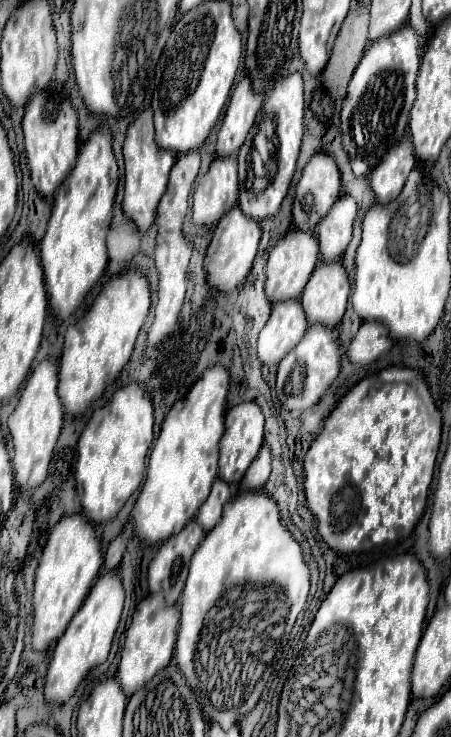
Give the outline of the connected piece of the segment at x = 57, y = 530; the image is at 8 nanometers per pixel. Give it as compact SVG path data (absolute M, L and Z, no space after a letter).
M82 514L64 516L52 528L34 582L34 628L32 628L34 650L46 650L64 634L68 622L72 620L76 610L82 606L86 594L90 592L92 580L98 576L102 562L104 558L100 550L100 540L96 538L96 530L86 516Z

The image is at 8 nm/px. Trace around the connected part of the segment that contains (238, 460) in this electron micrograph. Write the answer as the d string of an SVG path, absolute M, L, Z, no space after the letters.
M242 402L234 408L228 410L226 414L226 434L220 442L220 464L218 464L218 474L224 482L228 484L238 484L256 458L260 446L264 442L264 416L258 404L254 402Z

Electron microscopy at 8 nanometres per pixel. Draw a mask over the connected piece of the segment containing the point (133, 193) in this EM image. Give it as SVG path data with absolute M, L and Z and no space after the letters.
M144 110L126 132L124 140L124 164L126 164L126 176L124 176L124 214L136 222L140 232L146 232L156 216L156 206L166 192L168 172L174 164L174 152L162 150L154 142L154 126L152 126L152 110Z

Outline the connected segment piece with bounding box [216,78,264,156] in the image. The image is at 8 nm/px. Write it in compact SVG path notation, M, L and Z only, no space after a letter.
M242 78L236 84L230 96L230 104L226 108L222 126L218 130L218 144L216 144L218 156L232 156L240 150L242 142L246 140L246 134L254 124L256 114L262 108L262 102L264 102L264 96L252 90L248 78Z

